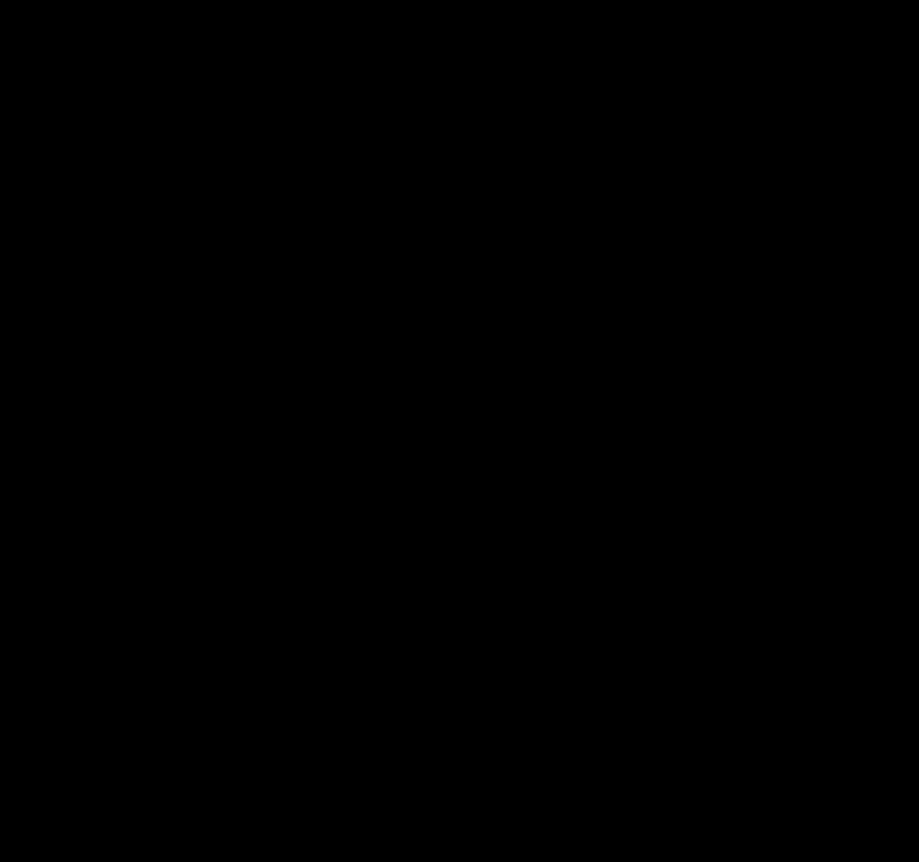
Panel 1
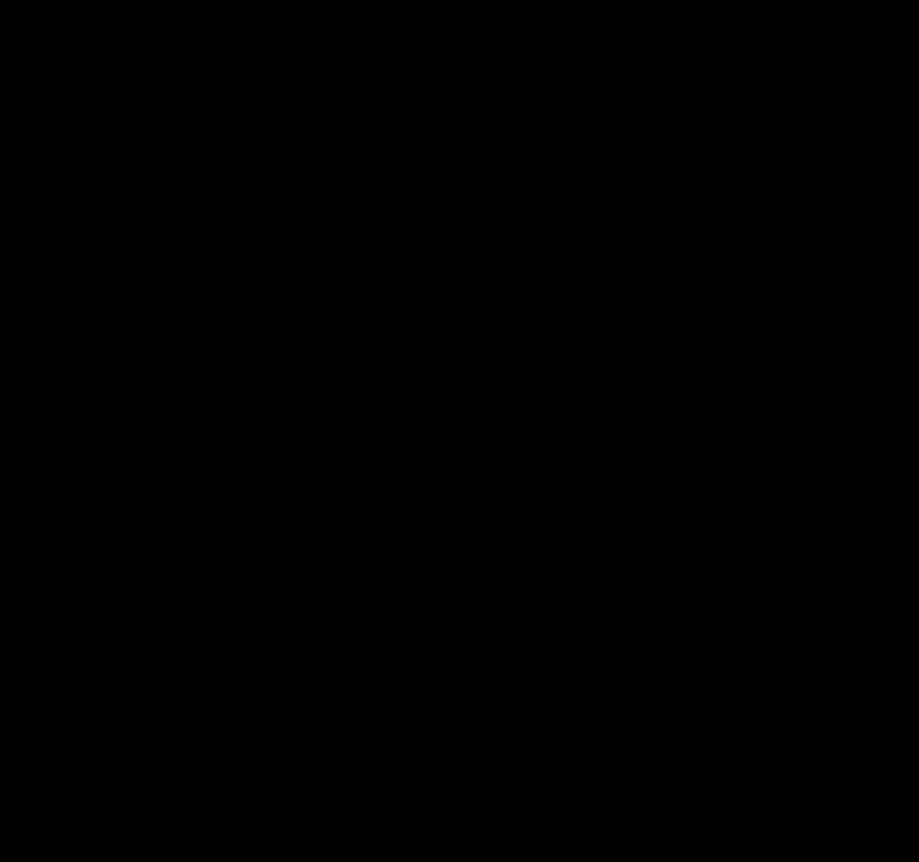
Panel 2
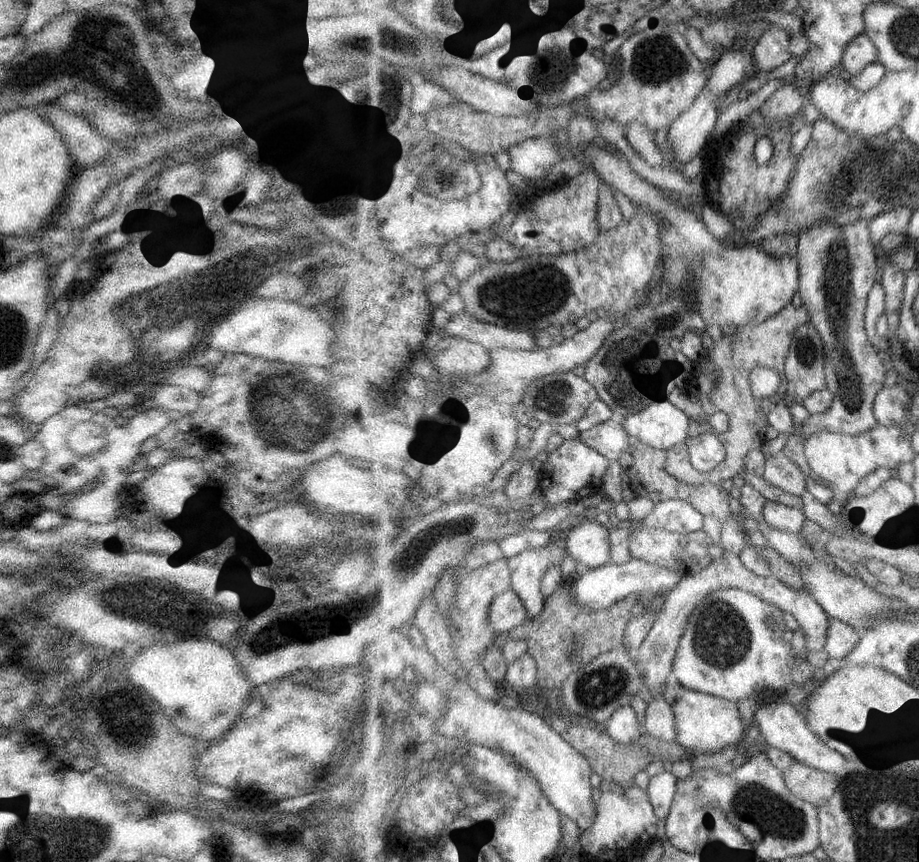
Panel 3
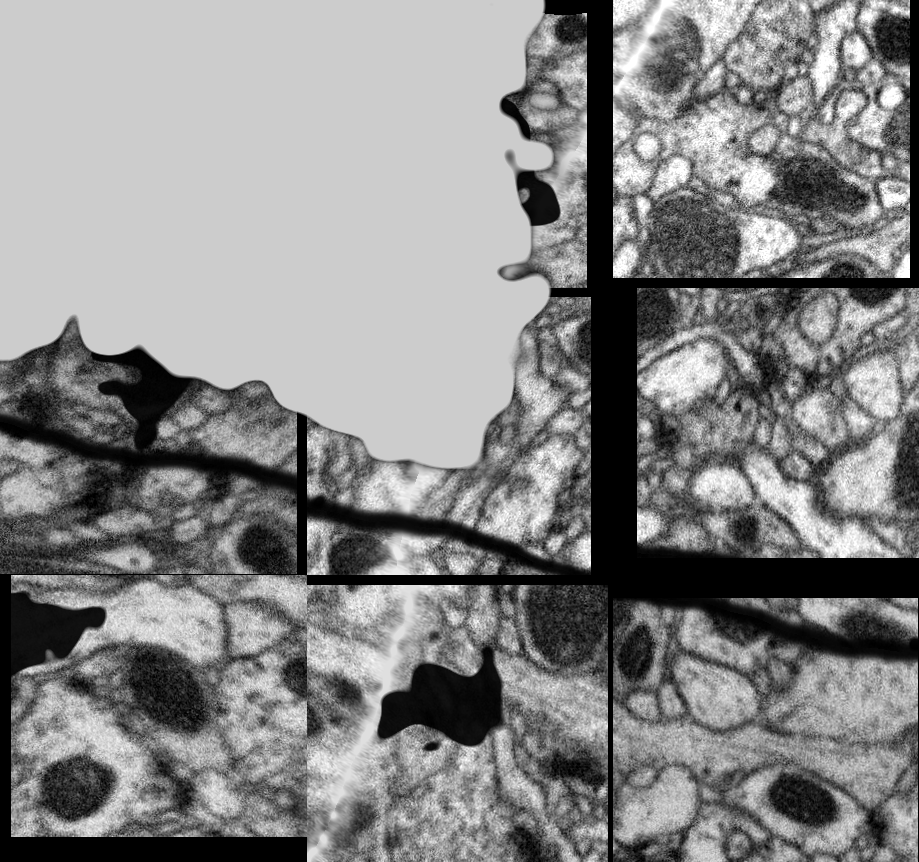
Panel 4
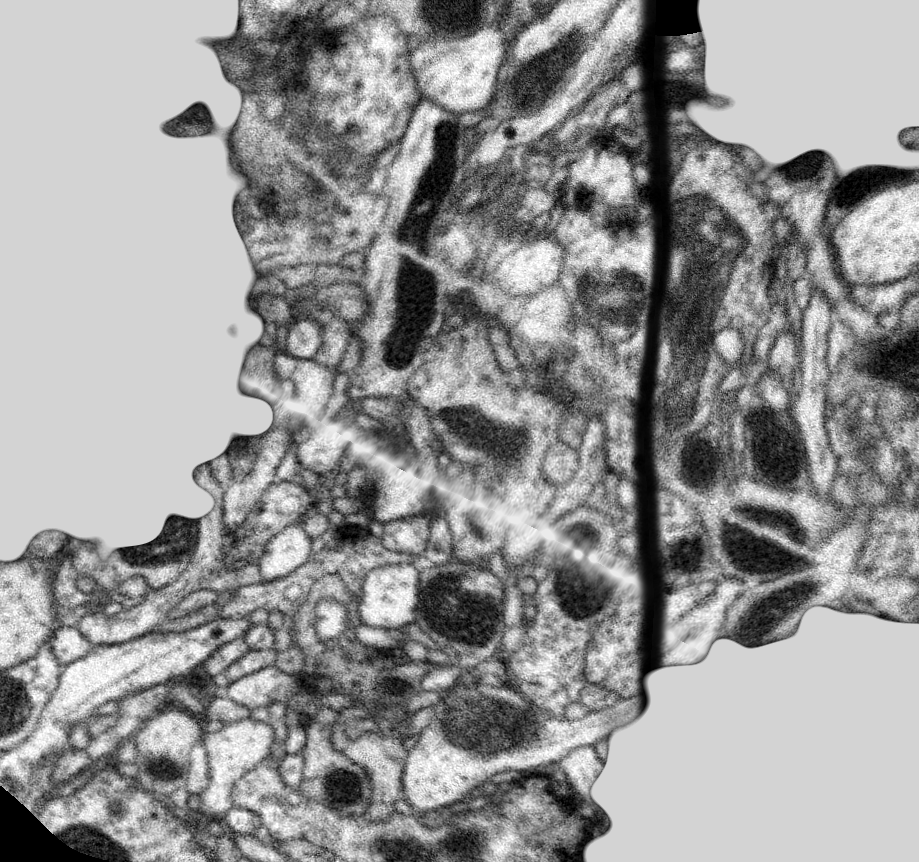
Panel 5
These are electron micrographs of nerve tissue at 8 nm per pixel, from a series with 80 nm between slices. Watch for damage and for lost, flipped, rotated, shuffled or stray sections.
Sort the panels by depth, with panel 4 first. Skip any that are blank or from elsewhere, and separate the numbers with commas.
4, 5, 3

